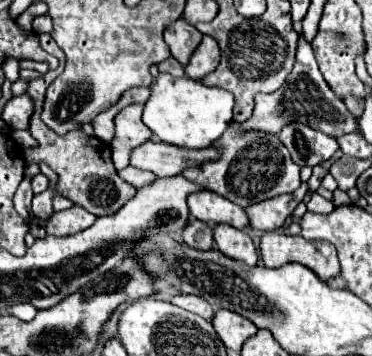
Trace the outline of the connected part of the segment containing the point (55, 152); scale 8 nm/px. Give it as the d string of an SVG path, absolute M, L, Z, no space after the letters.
M42 33L38 35L42 49L48 51L50 55L56 55L60 61L60 67L54 71L48 71L46 75L42 75L42 79L30 81L28 87L28 95L34 99L34 115L30 121L30 133L32 137L38 141L36 149L26 149L24 157L28 163L38 163L44 161L56 175L58 175L58 183L56 183L56 191L70 199L74 205L84 207L86 211L94 213L94 215L108 215L108 213L116 213L126 201L129 201L136 195L136 188L126 183L114 169L112 161L110 161L110 147L108 143L100 141L98 137L88 137L84 135L80 129L68 133L68 135L56 135L52 129L48 129L44 125L44 121L40 119L40 111L44 105L44 95L46 95L46 87L60 75L62 67L64 67L64 53L62 49L54 43L54 39L50 37L50 33Z

